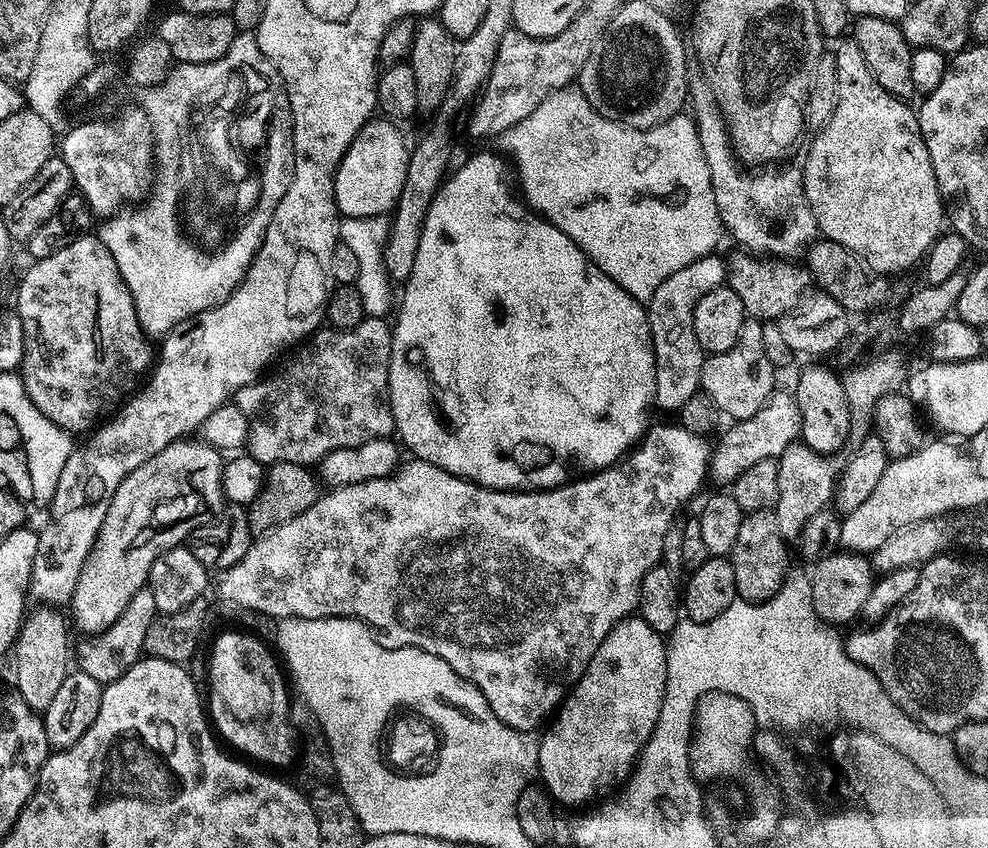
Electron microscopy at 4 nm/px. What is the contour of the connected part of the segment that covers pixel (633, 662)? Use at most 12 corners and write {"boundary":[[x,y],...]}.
{"boundary":[[616,624],[538,740],[576,808],[631,777],[660,717],[665,637]]}

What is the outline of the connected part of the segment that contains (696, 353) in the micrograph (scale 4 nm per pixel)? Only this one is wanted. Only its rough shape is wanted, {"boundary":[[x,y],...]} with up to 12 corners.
{"boundary":[[703,256],[670,274],[646,311],[654,404],[679,413],[701,391],[694,310],[725,287]]}

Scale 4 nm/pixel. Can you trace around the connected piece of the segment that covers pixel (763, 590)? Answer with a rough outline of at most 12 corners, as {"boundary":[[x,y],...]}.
{"boundary":[[775,511],[747,513],[730,553],[737,597],[763,602],[788,576]]}

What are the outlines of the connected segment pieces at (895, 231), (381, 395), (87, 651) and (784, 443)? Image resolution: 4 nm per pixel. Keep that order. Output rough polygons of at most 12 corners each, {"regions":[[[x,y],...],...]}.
{"regions":[[[835,45],[802,161],[823,239],[873,272],[945,227],[917,113]],[[392,328],[312,333],[236,391],[259,464],[394,432]],[[148,587],[106,630],[75,641],[74,664],[102,686],[145,655],[158,613]],[[791,391],[719,433],[710,476],[733,484],[800,440]]]}

